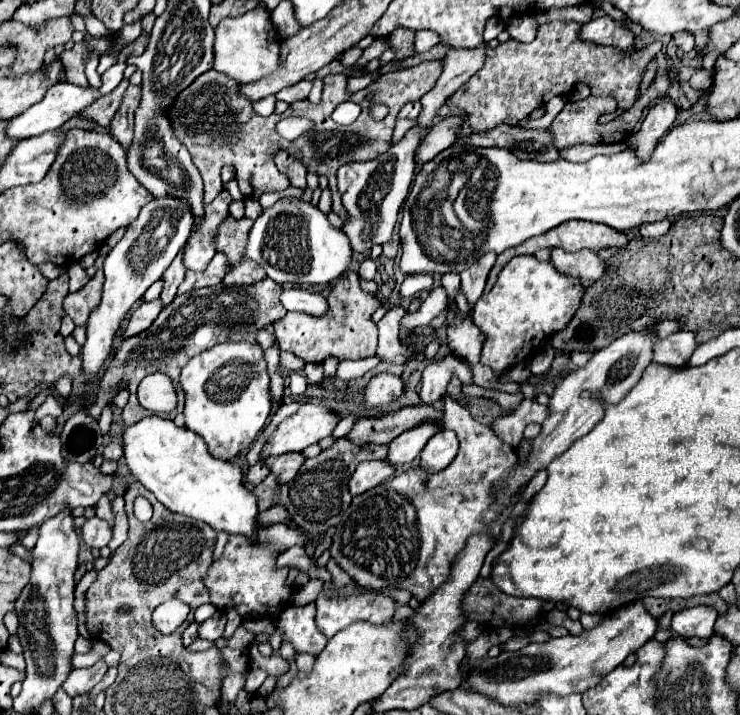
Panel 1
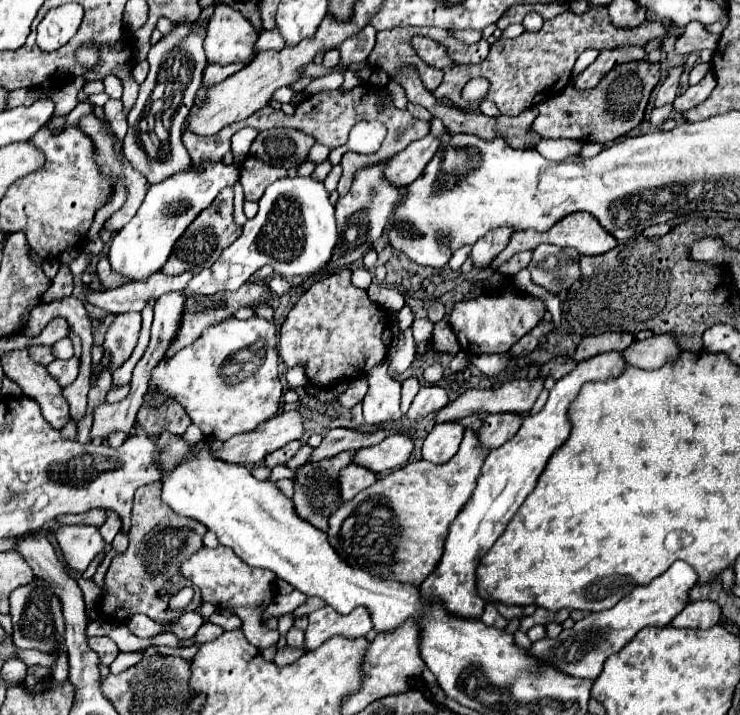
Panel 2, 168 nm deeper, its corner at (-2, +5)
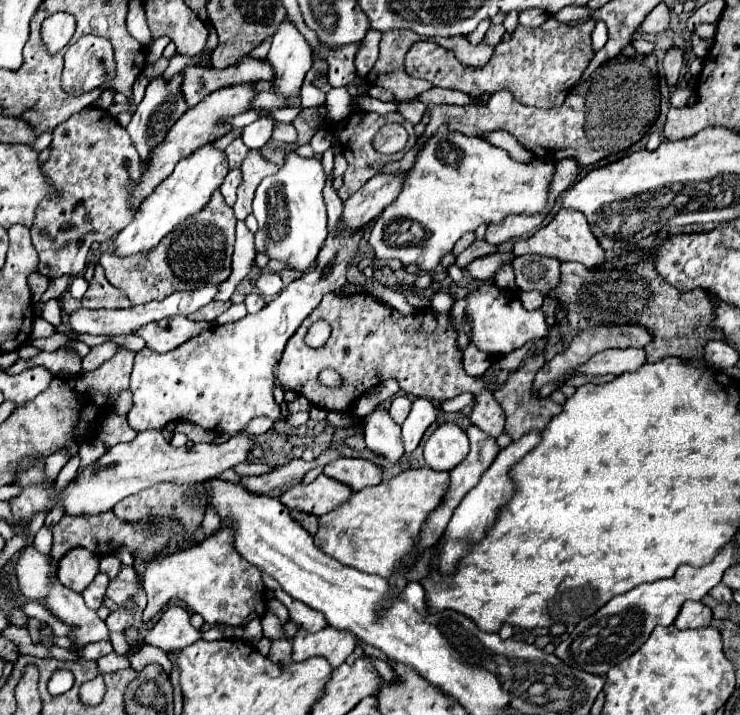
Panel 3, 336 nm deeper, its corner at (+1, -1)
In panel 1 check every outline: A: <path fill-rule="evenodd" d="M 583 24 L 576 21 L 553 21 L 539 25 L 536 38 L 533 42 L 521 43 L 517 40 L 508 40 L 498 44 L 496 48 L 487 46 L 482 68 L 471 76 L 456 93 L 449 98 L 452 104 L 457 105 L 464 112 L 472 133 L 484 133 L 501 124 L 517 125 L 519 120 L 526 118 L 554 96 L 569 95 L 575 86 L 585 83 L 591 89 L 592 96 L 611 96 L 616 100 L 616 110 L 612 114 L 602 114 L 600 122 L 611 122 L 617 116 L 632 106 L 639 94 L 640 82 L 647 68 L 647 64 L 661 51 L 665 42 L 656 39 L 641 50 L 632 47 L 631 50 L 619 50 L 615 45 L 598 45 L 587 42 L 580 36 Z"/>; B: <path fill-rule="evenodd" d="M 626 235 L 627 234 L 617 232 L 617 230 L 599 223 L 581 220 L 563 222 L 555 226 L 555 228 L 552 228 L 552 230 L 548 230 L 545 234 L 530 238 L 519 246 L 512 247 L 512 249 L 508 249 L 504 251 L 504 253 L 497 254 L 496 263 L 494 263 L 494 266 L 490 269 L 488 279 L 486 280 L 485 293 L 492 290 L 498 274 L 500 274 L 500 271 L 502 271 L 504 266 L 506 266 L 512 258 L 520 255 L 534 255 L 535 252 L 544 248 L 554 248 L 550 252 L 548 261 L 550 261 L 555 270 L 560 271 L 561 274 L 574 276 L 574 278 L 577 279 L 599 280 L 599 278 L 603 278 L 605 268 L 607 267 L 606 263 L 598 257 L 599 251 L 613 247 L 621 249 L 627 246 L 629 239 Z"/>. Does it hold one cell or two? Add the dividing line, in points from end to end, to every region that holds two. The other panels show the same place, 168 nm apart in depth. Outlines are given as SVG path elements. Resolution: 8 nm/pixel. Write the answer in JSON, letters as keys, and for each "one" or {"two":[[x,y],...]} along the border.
{"A":"one","B":{"two":[[554,248],[559,247],[565,251],[577,251],[587,248],[597,253]]}}

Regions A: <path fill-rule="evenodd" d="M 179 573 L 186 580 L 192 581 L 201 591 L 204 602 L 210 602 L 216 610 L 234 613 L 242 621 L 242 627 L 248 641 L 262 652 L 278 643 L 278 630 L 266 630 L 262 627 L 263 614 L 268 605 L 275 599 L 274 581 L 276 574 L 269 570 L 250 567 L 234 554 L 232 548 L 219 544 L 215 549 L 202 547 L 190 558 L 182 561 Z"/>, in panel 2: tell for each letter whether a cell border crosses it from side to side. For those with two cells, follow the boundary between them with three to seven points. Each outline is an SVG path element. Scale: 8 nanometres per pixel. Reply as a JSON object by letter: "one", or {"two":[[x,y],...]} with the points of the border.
{"A":"one"}

